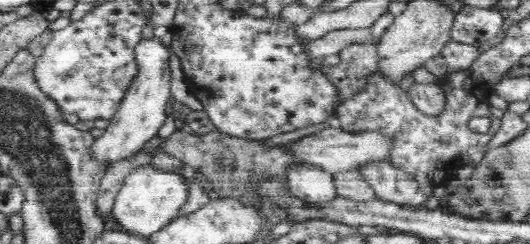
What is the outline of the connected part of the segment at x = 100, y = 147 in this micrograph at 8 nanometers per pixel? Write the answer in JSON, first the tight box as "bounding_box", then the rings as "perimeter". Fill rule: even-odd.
{"bounding_box":[89,38,170,173],"perimeter":[[[157,38],[142,40],[135,47],[135,54],[139,60],[142,71],[140,77],[133,83],[133,86],[119,111],[110,119],[110,123],[98,138],[93,140],[89,146],[90,161],[94,161],[98,167],[102,167],[102,173],[109,169],[123,165],[123,163],[135,163],[137,157],[145,153],[145,145],[159,133],[159,130],[168,118],[165,108],[170,95],[170,70],[167,48]]]}

